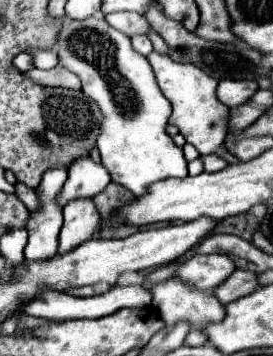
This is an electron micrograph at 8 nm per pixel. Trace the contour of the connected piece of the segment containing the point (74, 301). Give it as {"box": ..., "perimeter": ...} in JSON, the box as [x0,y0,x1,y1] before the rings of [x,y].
{"box":[24,285,152,321],"perimeter":[[[112,285],[106,293],[102,295],[94,295],[94,297],[74,297],[74,295],[38,295],[38,299],[34,299],[34,303],[28,303],[24,307],[24,313],[34,315],[34,317],[42,317],[42,319],[50,319],[50,321],[68,321],[68,319],[98,319],[98,317],[106,317],[112,315],[124,307],[128,309],[140,309],[140,307],[150,307],[150,299],[152,295],[140,287],[140,285],[128,285],[128,287],[120,287],[120,285]]]}

